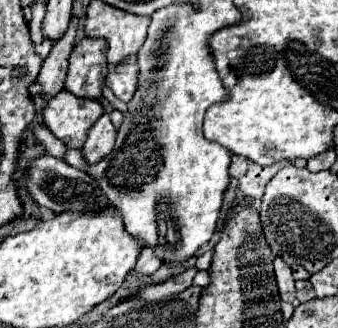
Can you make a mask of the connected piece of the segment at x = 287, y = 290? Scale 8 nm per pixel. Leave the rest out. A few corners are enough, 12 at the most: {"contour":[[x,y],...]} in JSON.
{"contour":[[274,258],[280,298],[296,300],[292,270],[282,258]]}

